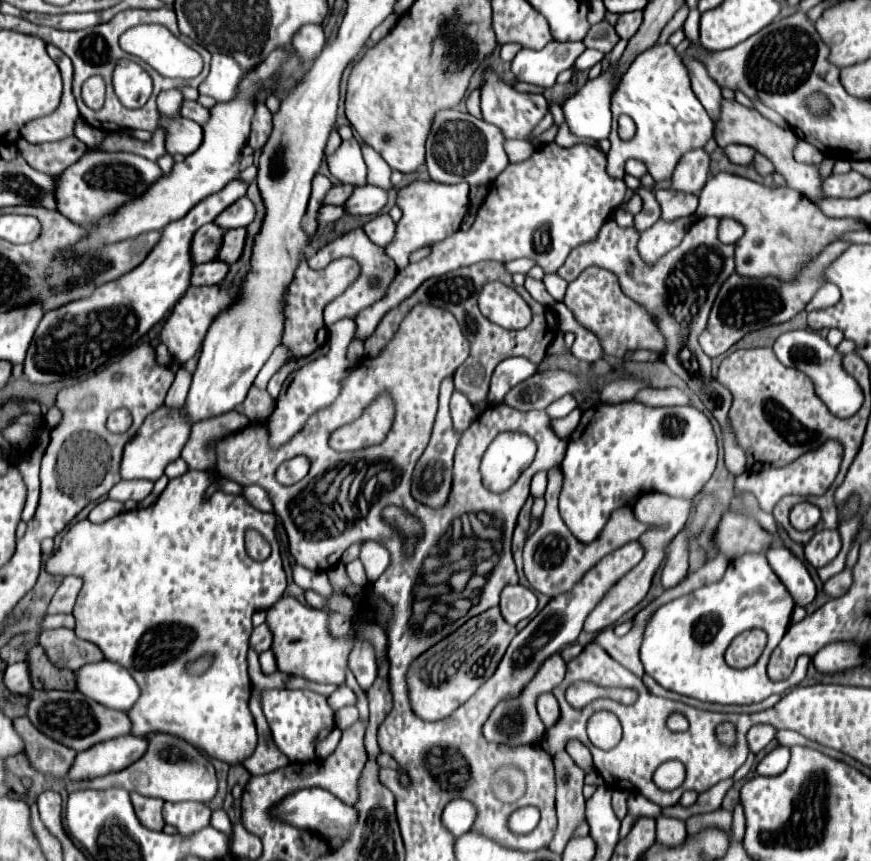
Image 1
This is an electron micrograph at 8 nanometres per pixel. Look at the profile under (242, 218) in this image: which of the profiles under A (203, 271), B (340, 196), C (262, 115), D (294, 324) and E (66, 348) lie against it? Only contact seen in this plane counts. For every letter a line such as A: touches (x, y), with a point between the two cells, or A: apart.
A: apart
B: apart
C: apart
D: apart
E: touches (228, 206)

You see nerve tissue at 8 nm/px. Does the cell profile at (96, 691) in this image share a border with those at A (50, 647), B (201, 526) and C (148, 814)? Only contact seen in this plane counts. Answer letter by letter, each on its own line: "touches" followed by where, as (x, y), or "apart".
A: touches (89, 663)
B: touches (130, 675)
C: apart

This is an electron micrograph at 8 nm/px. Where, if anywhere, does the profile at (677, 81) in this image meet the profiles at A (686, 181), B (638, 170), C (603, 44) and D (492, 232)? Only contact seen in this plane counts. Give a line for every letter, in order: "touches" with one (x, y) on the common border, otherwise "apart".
A: touches (682, 156)
B: touches (638, 160)
C: apart
D: touches (607, 169)

